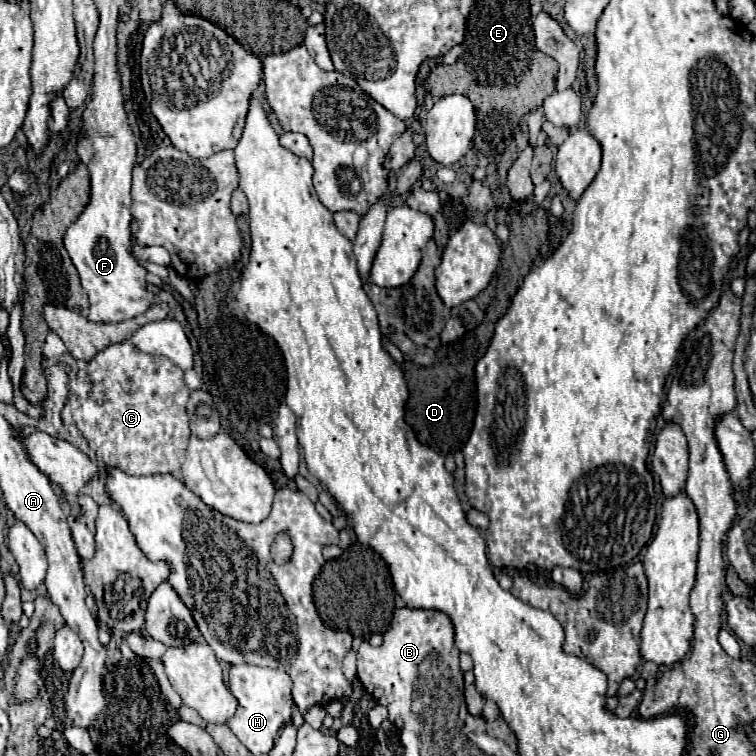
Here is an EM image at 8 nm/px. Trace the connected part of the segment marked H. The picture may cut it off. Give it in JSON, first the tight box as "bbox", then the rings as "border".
{"bbox":[227,664,291,754],"border":[[[251,664],[229,668],[229,690],[237,700],[237,712],[227,720],[227,726],[253,754],[267,754],[273,748],[281,726],[291,722],[291,684],[291,678],[283,670]]]}

